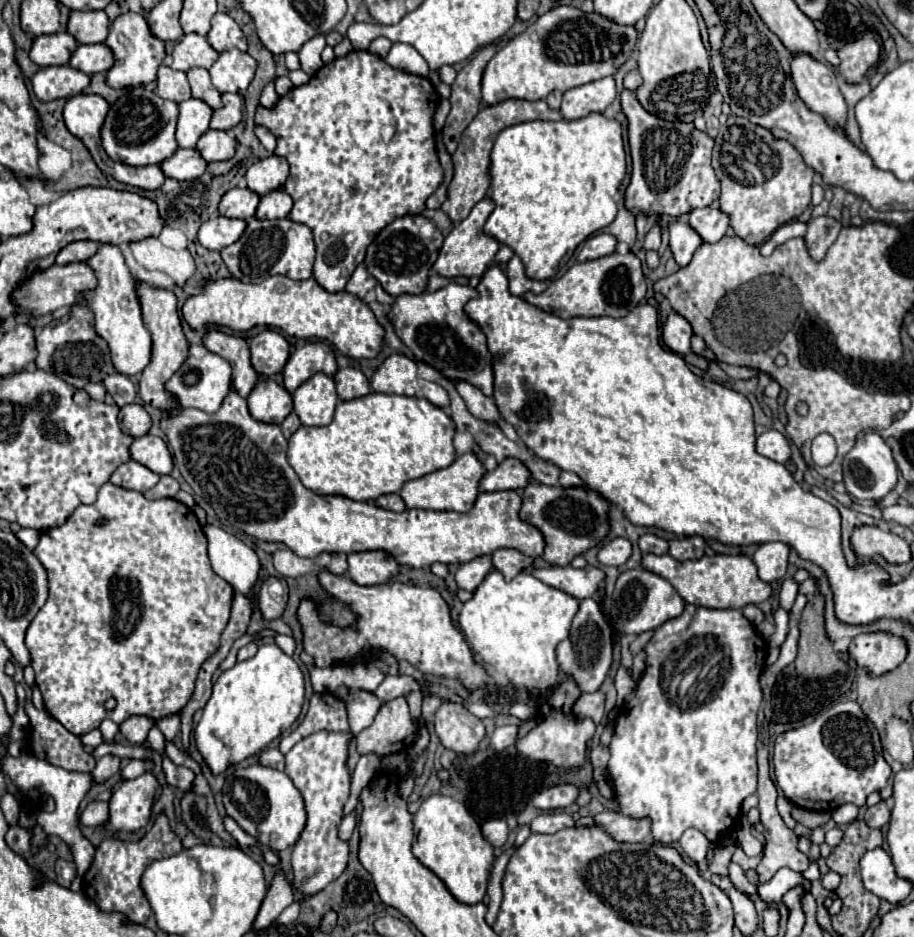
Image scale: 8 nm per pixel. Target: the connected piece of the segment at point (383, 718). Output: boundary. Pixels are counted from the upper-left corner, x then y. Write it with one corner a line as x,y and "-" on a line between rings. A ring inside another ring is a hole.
404,697
382,703
374,723
356,737
356,749
360,755
376,753
388,755
404,751
416,739
416,723
408,713

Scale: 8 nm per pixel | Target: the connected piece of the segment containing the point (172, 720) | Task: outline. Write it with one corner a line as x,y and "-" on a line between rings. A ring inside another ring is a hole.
178,715
174,717
164,717
162,721
158,721
158,727
162,731
162,735
167,741
172,741
180,731
181,720

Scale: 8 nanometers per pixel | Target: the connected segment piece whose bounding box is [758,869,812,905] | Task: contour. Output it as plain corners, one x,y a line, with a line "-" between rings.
780,869
770,881
766,883
760,883
758,885
758,897
764,901
764,903
784,903
784,895
794,889
794,887
802,887
804,891
810,891
812,883
798,871
792,871
792,869

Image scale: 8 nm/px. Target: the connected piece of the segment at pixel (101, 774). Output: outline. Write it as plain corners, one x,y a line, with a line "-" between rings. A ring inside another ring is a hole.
104,755
96,763
96,767
92,771
92,779
94,779
94,783
104,783
112,775
116,775
118,769
120,769
120,759
118,757
112,757
112,755

